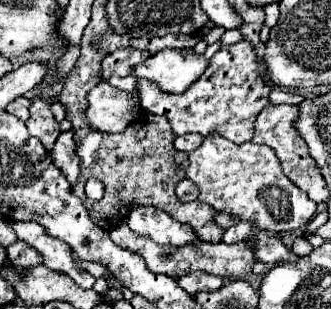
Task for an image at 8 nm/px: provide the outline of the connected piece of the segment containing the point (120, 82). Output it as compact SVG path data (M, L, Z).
M112 77L108 83L112 83L116 89L126 89L126 91L134 93L134 97L138 97L138 89L136 89L136 77Z

